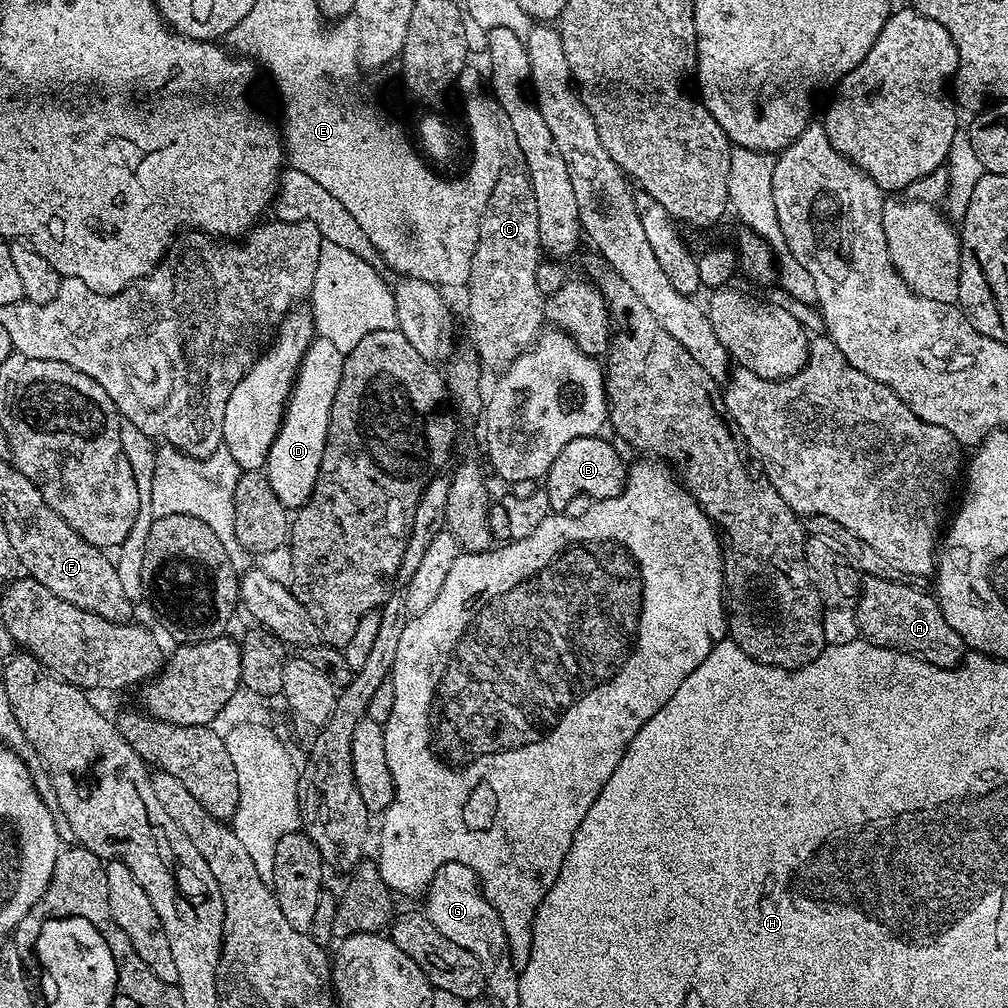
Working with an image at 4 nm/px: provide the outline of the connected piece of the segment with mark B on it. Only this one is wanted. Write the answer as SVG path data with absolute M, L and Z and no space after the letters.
M597 434L574 438L574 442L566 442L558 458L554 458L547 476L542 480L542 492L553 513L563 513L567 509L564 507L579 496L592 496L588 498L598 501L614 498L619 492L623 492L628 482L628 468L620 457L619 450L602 437L603 435Z

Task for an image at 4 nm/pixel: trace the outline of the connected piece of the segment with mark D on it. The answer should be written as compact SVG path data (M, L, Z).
M317 335L296 371L292 395L288 398L286 411L280 421L280 433L270 446L266 465L266 475L274 494L278 494L284 507L289 510L301 508L316 485L330 426L330 406L334 406L338 382L342 382L345 355L341 348L330 342L330 338Z

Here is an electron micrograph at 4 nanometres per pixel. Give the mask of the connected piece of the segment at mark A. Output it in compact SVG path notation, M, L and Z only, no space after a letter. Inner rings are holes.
M867 577L860 590L860 600L855 606L860 635L871 644L917 656L919 660L939 668L957 667L966 656L964 639L958 630L954 630L954 626L950 626L950 622L946 622L935 595L928 593L927 596L921 588Z

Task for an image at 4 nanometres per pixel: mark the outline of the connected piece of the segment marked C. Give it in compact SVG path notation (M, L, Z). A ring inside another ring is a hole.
M503 171L487 200L487 209L480 220L479 234L466 285L468 312L475 328L473 347L485 363L508 364L531 346L542 330L542 322L545 323L546 320L546 298L542 294L544 290L539 280L543 248L538 232L538 206L532 183L523 171Z

